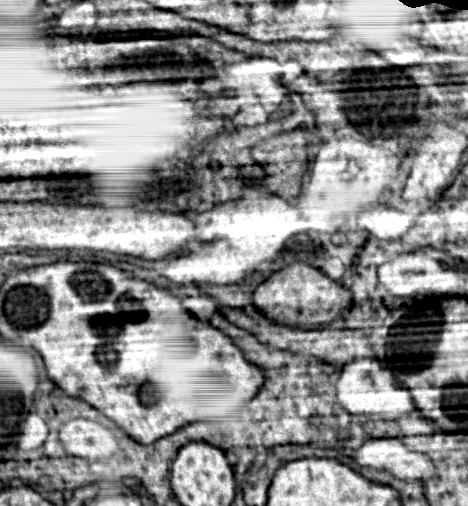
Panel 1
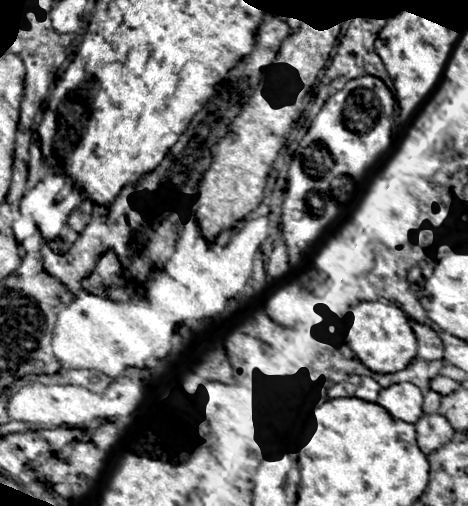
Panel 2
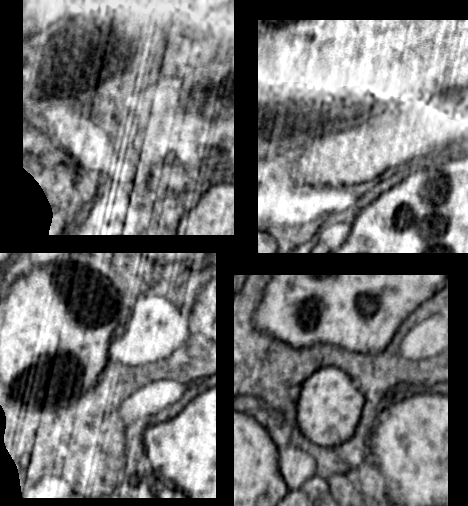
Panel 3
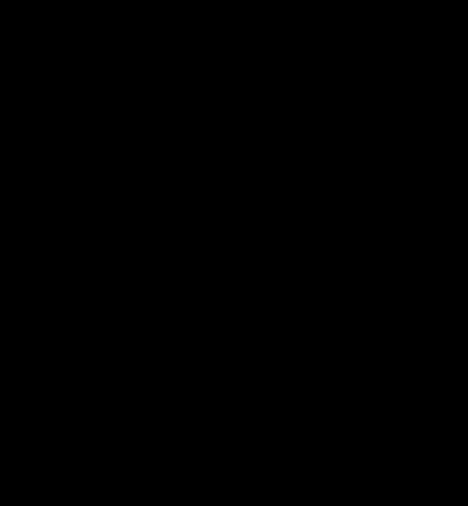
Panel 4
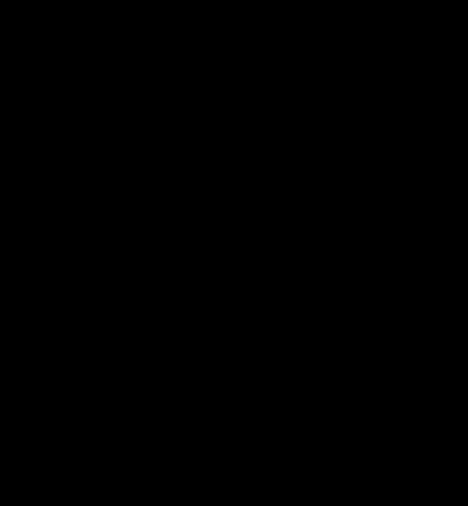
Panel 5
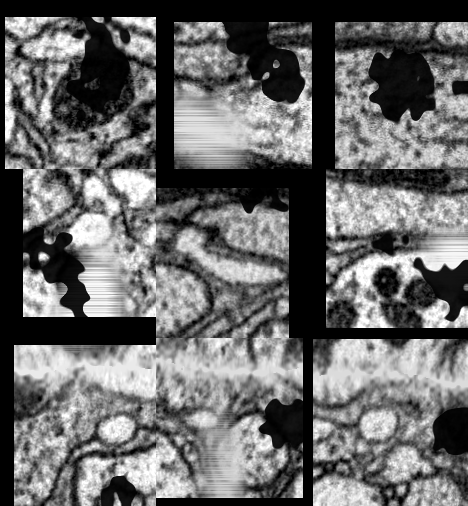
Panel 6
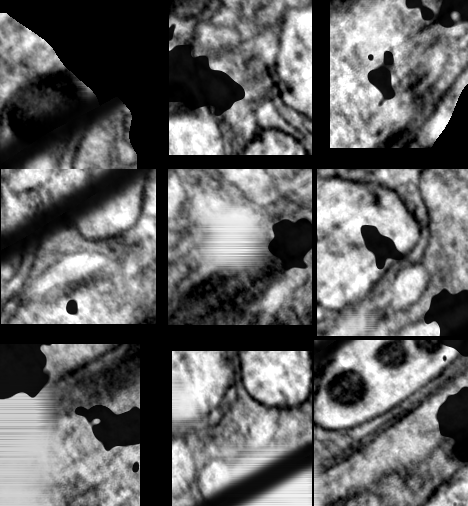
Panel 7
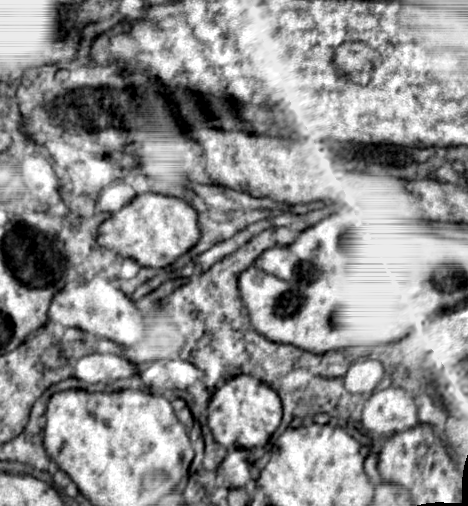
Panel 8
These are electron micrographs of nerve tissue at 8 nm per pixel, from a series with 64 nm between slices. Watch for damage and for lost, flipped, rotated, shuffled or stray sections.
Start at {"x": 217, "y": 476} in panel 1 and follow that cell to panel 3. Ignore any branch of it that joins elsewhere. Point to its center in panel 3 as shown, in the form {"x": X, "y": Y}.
{"x": 329, "y": 409}

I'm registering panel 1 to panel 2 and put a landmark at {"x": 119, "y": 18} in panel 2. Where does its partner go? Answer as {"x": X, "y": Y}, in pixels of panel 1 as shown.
{"x": 60, "y": 65}

